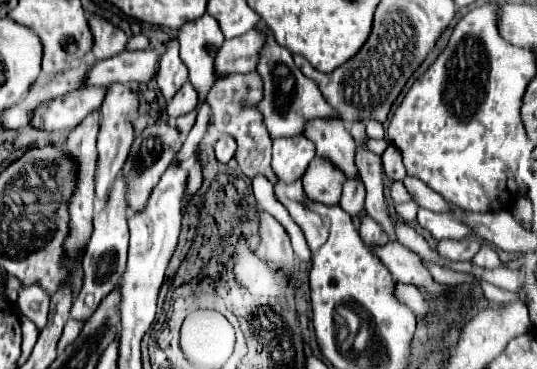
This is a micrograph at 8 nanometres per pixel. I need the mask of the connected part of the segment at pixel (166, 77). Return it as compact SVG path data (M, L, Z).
M171 40L167 52L161 56L157 74L157 84L165 100L171 100L181 90L181 86L187 82L187 76L187 66L179 58L179 44L177 40Z

